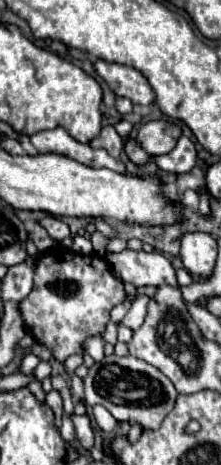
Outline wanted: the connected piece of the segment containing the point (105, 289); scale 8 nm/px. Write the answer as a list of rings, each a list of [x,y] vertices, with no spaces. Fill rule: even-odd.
[[[56,249],[56,251],[50,251],[38,259],[36,275],[34,275],[34,287],[32,287],[30,295],[22,299],[22,305],[18,305],[18,309],[22,313],[22,319],[24,319],[30,335],[38,343],[48,347],[56,361],[62,363],[68,355],[82,355],[84,365],[90,367],[90,365],[94,365],[94,359],[88,353],[84,353],[84,343],[88,337],[104,335],[104,329],[110,321],[110,309],[114,305],[122,303],[124,297],[126,297],[124,285],[110,271],[106,259],[102,259],[98,255],[76,255],[76,253],[66,251],[66,249]]]

